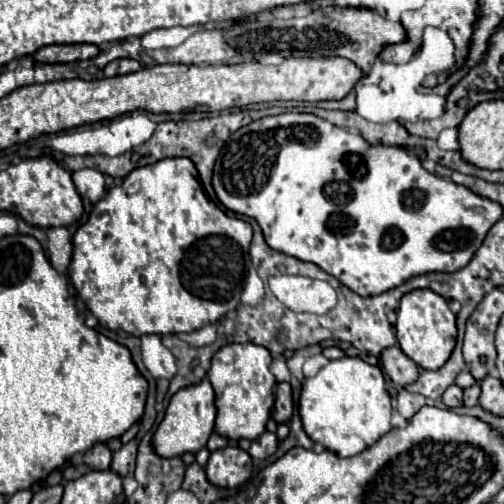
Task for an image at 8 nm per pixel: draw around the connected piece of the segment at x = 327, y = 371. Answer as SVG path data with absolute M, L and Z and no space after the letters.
M359 357L329 361L315 377L305 379L301 387L299 415L305 433L339 457L357 455L387 433L391 429L391 411L391 397L385 391L381 369Z

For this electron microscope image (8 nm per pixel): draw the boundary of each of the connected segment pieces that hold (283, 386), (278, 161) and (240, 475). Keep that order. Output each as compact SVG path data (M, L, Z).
M277 383L275 387L275 405L273 405L273 419L277 423L287 423L293 413L293 397L289 383Z
M281 113L281 115L271 115L271 117L263 117L259 121L253 121L241 129L237 129L229 141L225 143L225 147L221 149L217 163L215 163L215 171L213 171L213 189L219 197L219 201L229 209L235 211L239 215L247 215L257 219L259 227L263 229L265 241L271 249L281 251L285 255L291 255L295 259L301 261L309 261L319 265L323 271L327 271L329 275L333 275L335 279L339 279L345 287L349 287L351 291L355 291L361 297L371 297L371 295L379 295L383 291L389 291L397 285L401 285L403 281L417 277L417 275L425 275L425 273L453 273L463 269L471 257L475 255L475 251L479 249L479 245L483 243L487 231L503 217L503 209L499 203L487 199L487 197L479 197L477 193L469 191L463 185L457 185L449 179L441 179L433 173L429 173L427 169L423 169L421 161L415 155L409 155L403 147L381 147L381 145L369 145L359 133L351 133L343 127L337 127L317 115L311 113Z
M225 447L213 451L205 465L207 479L213 485L225 489L235 489L243 485L251 477L251 471L253 471L251 457L247 451L239 447Z

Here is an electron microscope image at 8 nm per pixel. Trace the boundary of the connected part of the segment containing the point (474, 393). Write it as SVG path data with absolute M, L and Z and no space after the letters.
M471 385L471 387L463 389L463 405L465 405L465 407L473 407L473 405L477 405L479 393L481 393L479 385Z

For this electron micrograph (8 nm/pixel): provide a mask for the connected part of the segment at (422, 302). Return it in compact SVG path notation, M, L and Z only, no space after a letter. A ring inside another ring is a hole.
M415 289L401 297L395 331L403 353L423 369L439 369L443 361L447 361L447 357L451 355L457 337L453 311L449 309L447 301L441 295L433 293L431 289Z

